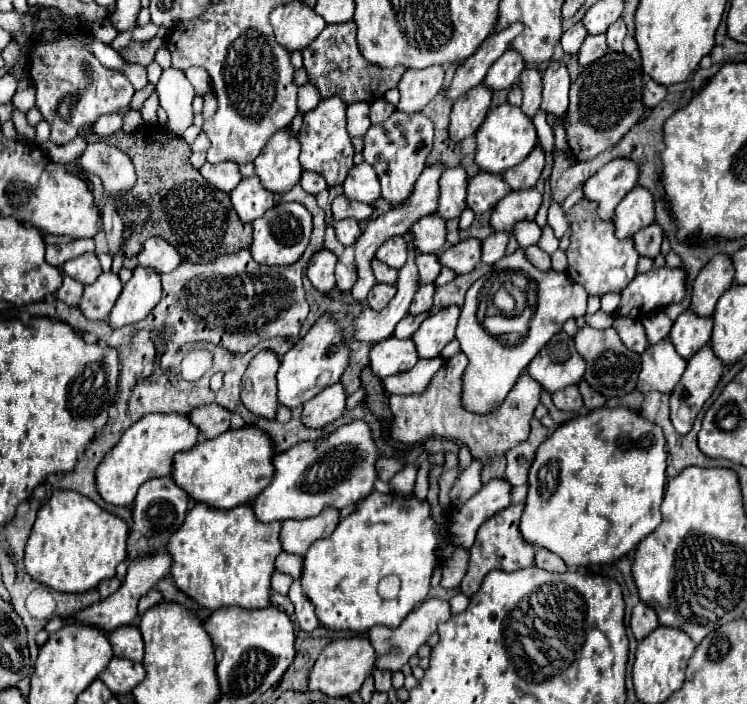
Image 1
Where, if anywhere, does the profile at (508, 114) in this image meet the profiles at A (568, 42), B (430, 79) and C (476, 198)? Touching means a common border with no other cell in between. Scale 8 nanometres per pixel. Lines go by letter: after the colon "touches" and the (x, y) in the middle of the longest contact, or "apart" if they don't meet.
A: apart
B: apart
C: touches (490, 172)

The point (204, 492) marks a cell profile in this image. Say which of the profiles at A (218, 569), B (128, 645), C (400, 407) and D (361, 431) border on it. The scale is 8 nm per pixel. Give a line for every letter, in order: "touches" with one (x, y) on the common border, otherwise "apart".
A: touches (219, 508)
B: apart
C: apart
D: touches (270, 479)

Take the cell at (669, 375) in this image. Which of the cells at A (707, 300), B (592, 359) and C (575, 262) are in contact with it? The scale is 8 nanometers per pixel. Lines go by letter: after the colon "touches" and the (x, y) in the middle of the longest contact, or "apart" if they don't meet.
A: apart
B: touches (639, 370)
C: apart

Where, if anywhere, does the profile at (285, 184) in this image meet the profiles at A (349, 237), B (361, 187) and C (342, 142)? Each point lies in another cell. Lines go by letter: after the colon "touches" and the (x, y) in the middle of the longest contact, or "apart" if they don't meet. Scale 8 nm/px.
A: apart
B: apart
C: touches (299, 152)

